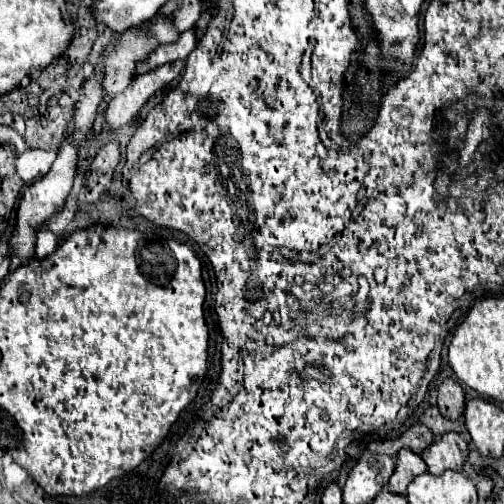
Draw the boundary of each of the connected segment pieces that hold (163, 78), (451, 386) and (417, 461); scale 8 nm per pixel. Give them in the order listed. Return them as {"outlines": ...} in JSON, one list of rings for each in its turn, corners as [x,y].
{"outlines":[[[[178,60],[172,64],[164,64],[142,76],[134,76],[130,86],[122,94],[112,98],[104,112],[108,130],[118,130],[124,124],[128,124],[138,114],[138,110],[146,104],[146,100],[154,96],[156,90],[168,86],[182,70],[184,70],[184,62]]],[[[448,378],[438,386],[438,408],[446,418],[460,418],[464,412],[464,390],[462,386]]],[[[408,448],[400,450],[396,456],[394,474],[390,476],[390,482],[388,482],[388,490],[394,494],[404,494],[406,486],[412,482],[412,478],[418,474],[424,474],[424,470],[426,470],[426,464],[416,452],[412,452]]]]}

